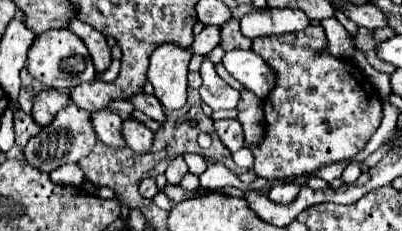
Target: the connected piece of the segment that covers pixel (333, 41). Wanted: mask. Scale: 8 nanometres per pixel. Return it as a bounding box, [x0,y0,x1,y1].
[320,19,354,61]

